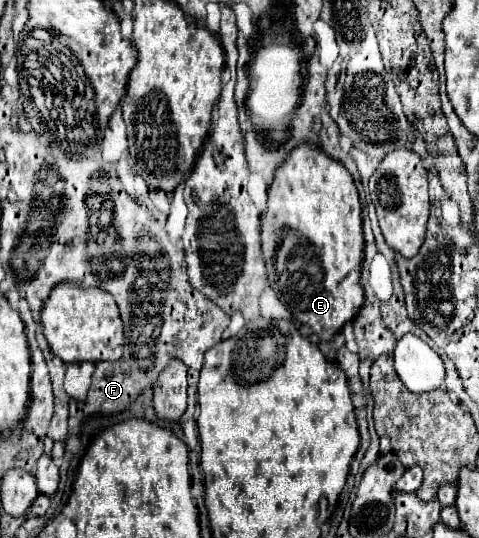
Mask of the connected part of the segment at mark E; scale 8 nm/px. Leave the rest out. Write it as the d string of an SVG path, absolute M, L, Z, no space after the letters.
M300 144L290 152L288 160L276 170L274 182L268 188L268 210L262 220L262 252L268 282L294 320L310 326L322 342L332 340L344 324L356 318L360 306L364 306L364 288L360 286L364 232L360 212L362 206L350 172L310 144Z

